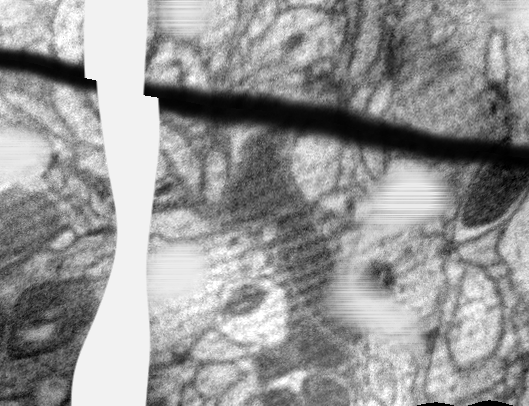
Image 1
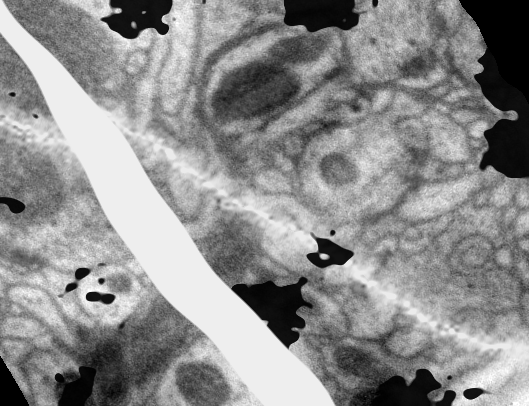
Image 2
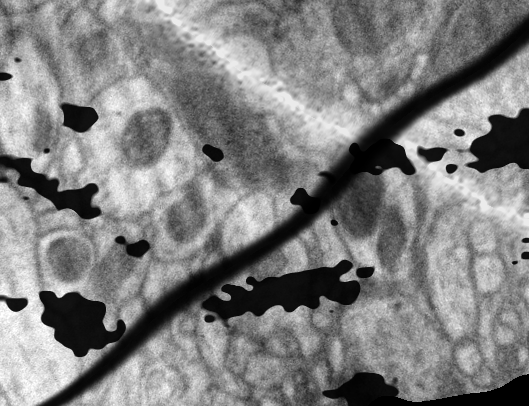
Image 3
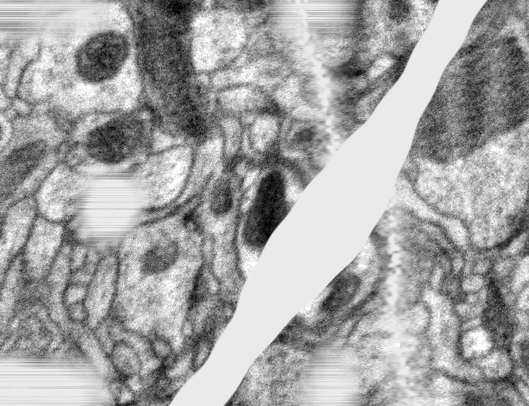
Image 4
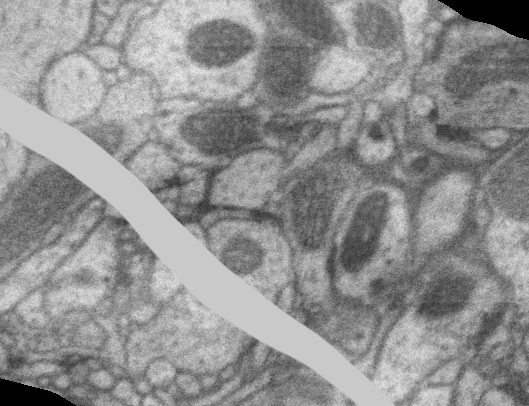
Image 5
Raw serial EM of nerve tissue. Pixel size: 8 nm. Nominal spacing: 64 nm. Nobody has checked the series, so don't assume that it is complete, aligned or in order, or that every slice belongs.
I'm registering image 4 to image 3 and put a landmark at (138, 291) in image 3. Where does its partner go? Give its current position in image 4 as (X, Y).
(35, 186)

